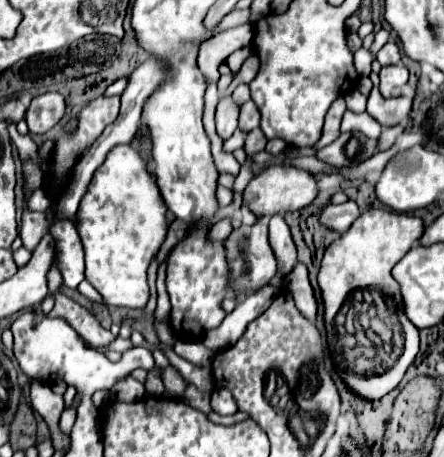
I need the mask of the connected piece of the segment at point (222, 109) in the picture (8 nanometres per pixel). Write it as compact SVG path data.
M232 93L220 97L220 103L216 107L216 131L222 139L228 139L236 131L238 115L240 115L240 105L234 101Z

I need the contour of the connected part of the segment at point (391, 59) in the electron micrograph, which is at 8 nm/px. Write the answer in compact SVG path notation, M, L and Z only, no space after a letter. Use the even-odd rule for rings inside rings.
M390 39L376 55L380 65L398 65L400 57L402 57L402 53L400 53L400 47L398 47L398 43L394 39Z

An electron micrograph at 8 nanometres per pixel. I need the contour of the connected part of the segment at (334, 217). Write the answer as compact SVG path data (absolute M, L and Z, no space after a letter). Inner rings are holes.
M346 201L342 205L328 205L322 215L320 221L322 225L336 229L336 231L346 231L350 229L350 225L360 217L360 209L354 201Z

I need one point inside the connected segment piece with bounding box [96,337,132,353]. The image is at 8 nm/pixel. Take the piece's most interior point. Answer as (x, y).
(119, 344)

